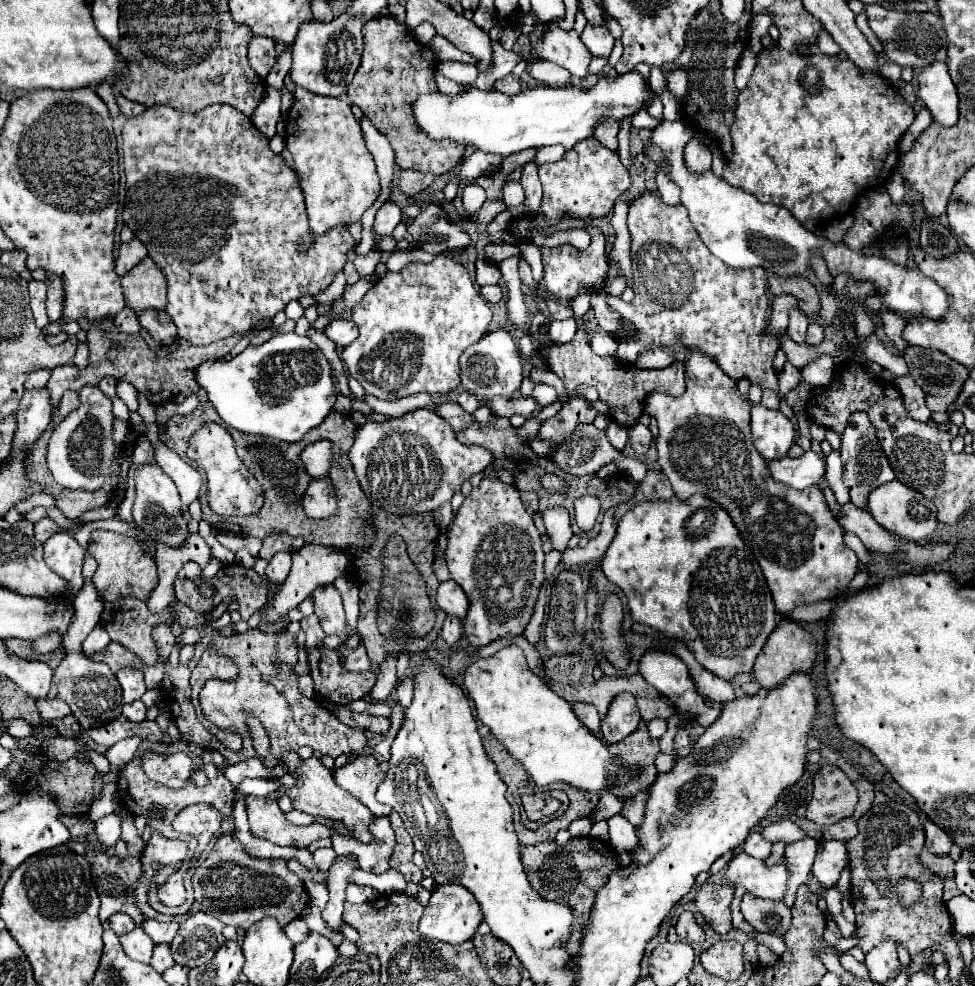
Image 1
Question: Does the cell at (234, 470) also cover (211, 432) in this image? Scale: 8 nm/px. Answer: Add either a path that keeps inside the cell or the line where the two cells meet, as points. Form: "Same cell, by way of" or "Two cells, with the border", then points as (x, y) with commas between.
Same cell, by way of (219, 450)

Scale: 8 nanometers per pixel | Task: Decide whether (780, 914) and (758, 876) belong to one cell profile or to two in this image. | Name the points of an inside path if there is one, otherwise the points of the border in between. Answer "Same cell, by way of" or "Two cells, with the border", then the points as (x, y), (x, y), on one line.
Two cells, with the border (747, 892), (752, 893), (752, 895), (755, 895), (756, 897), (761, 897), (762, 899), (782, 900)

